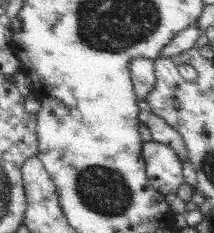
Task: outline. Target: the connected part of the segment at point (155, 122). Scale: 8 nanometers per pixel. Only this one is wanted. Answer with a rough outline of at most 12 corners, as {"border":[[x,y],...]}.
{"border":[[152,110],[141,111],[152,141],[174,149],[181,161],[190,157],[181,133]]}

